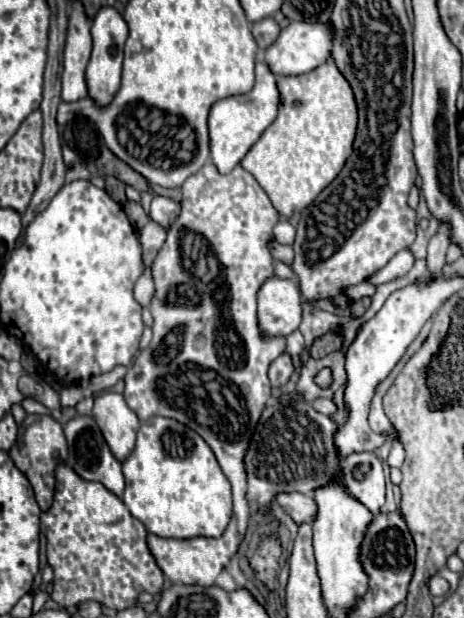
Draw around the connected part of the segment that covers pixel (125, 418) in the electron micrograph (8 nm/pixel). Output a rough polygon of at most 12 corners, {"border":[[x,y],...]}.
{"border":[[123,395],[95,397],[93,417],[119,461],[135,447],[137,415]]}

